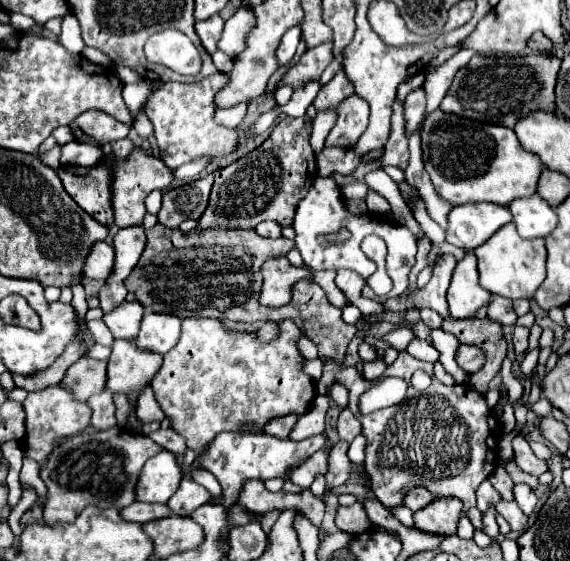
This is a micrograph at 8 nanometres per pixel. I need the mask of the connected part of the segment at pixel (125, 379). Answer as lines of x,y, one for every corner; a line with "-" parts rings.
115,339
107,369
107,389
111,393
129,393
147,387
161,359
159,353
139,349
133,339

